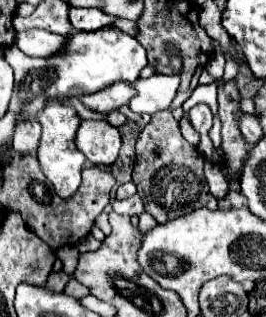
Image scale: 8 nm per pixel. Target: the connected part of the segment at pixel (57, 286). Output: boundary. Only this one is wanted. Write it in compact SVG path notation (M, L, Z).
M65 271L51 273L51 275L49 275L49 279L47 279L47 287L49 287L51 291L61 293L61 291L65 289L65 285L67 285L67 281L69 281L69 279L71 279L71 275L69 275L69 273L65 273Z

